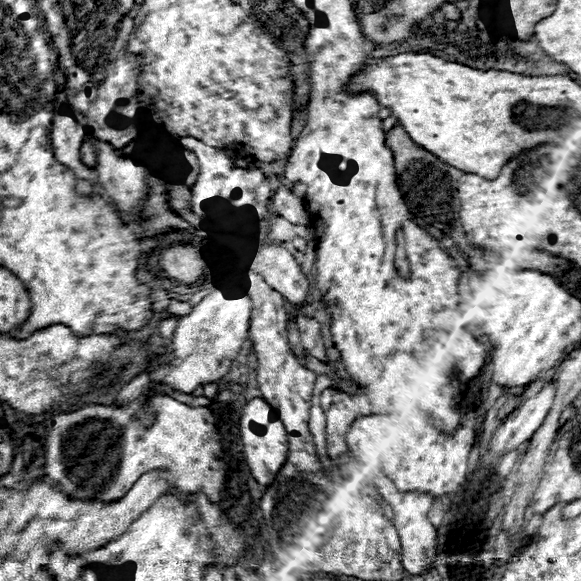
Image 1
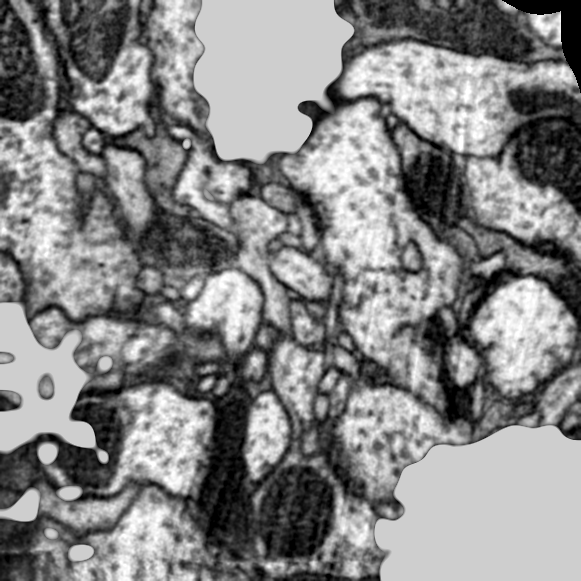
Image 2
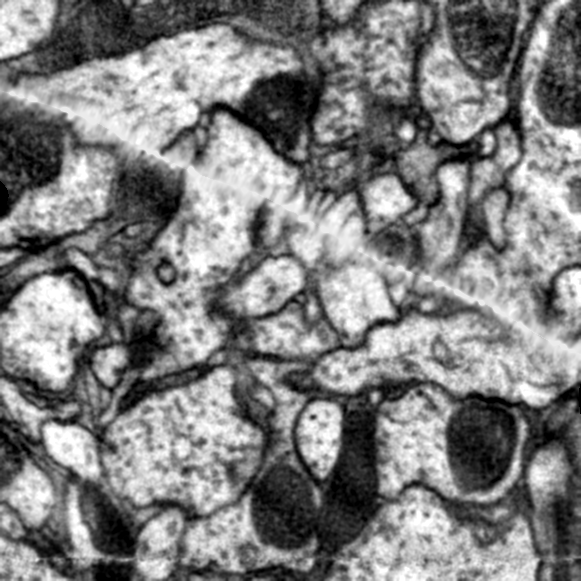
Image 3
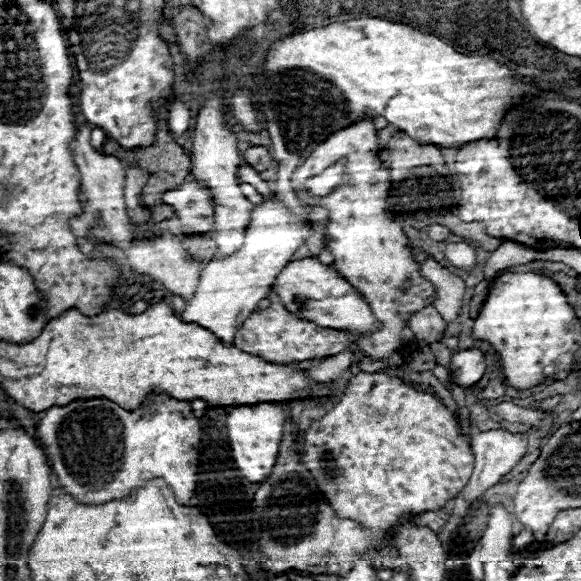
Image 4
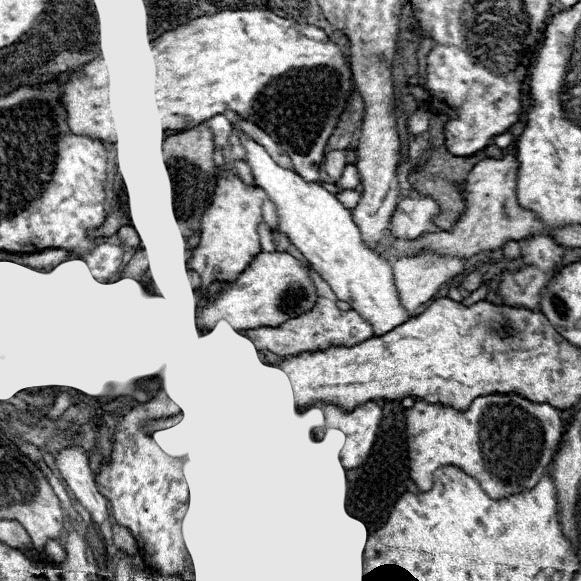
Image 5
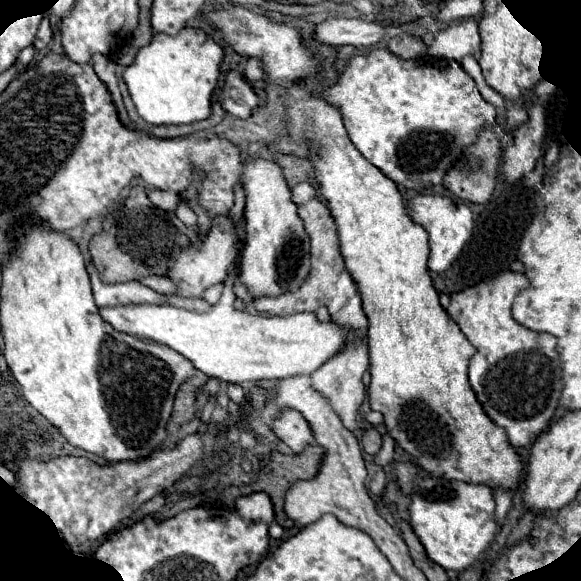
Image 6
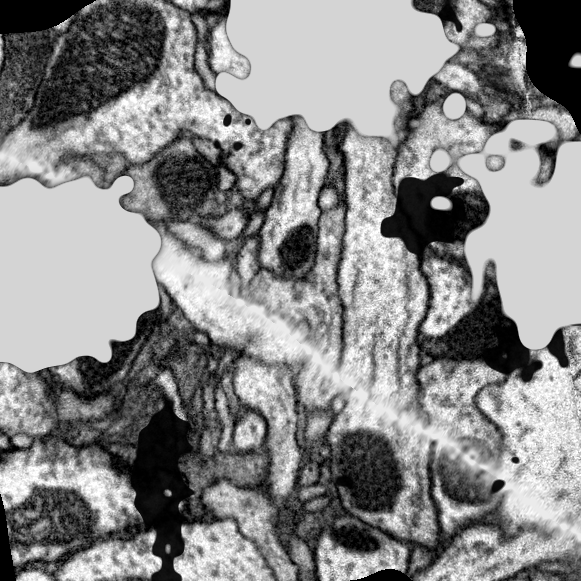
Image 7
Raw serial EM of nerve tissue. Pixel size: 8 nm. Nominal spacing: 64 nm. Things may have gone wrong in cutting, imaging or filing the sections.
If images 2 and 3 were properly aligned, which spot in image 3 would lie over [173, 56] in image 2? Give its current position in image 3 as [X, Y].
[402, 61]

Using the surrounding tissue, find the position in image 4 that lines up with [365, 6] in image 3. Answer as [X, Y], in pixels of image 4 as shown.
[221, 3]

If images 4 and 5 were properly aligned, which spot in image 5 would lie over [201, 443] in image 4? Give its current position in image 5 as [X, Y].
[402, 431]

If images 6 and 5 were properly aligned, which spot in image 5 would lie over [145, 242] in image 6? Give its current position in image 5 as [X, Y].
[190, 187]

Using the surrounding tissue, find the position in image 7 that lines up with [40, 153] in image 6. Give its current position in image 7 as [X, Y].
[107, 71]

